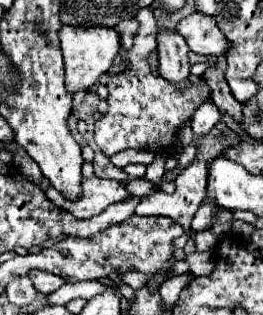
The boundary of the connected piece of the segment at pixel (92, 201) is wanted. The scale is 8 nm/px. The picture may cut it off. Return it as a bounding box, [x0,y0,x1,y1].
[47,178,131,218]

